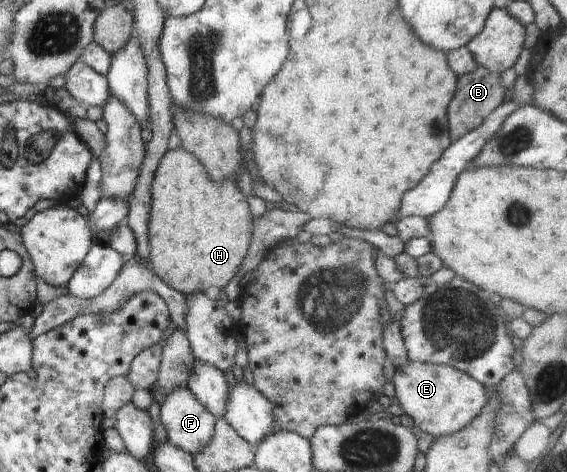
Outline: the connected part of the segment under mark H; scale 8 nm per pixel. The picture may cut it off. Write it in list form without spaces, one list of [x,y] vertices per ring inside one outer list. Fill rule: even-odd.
[[[183,147],[168,149],[158,162],[150,193],[152,198],[148,237],[150,246],[150,268],[171,288],[185,296],[203,293],[210,286],[217,288],[235,283],[241,261],[248,253],[252,241],[254,216],[247,197],[235,181],[225,179],[215,182],[208,177],[208,170],[193,154]]]

